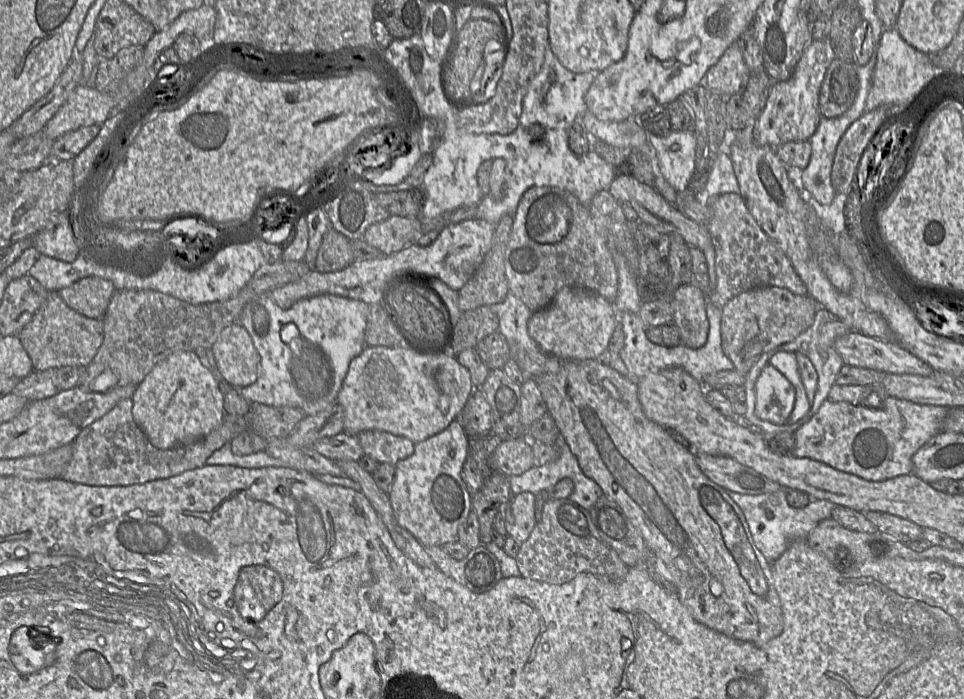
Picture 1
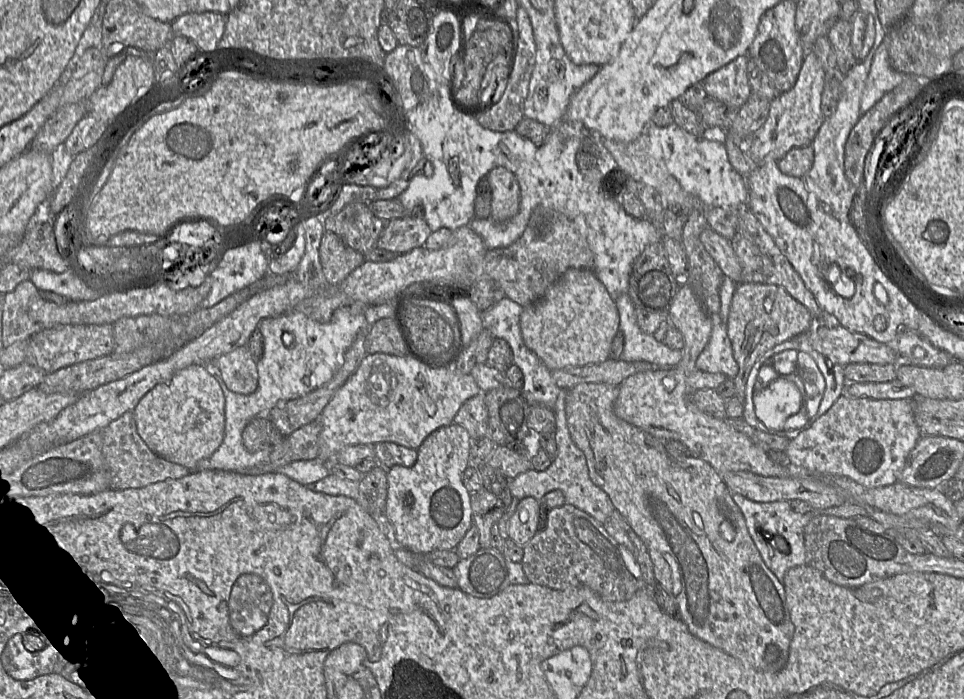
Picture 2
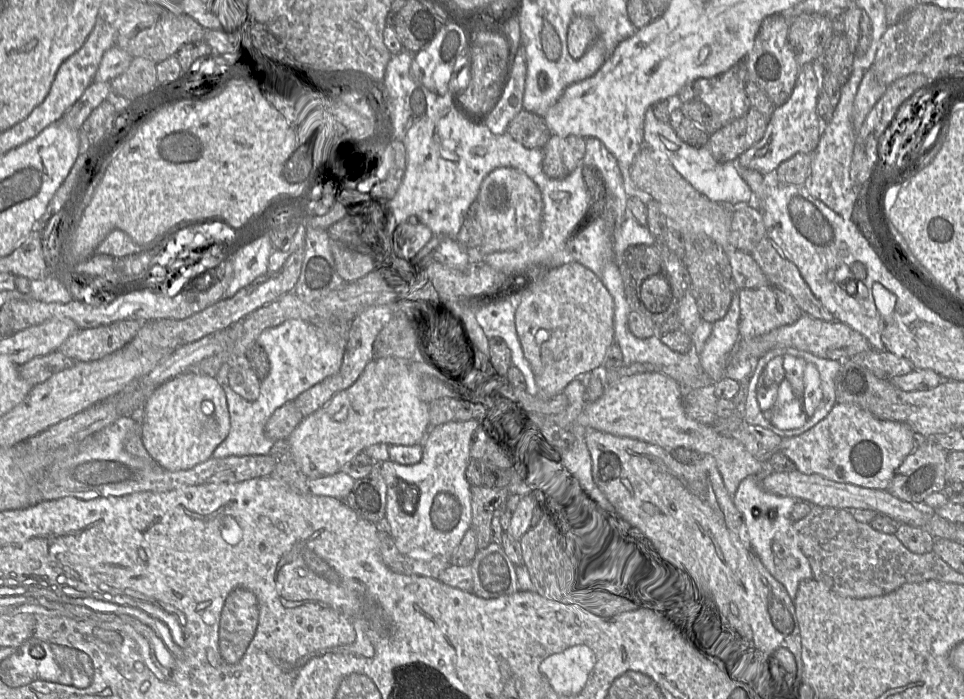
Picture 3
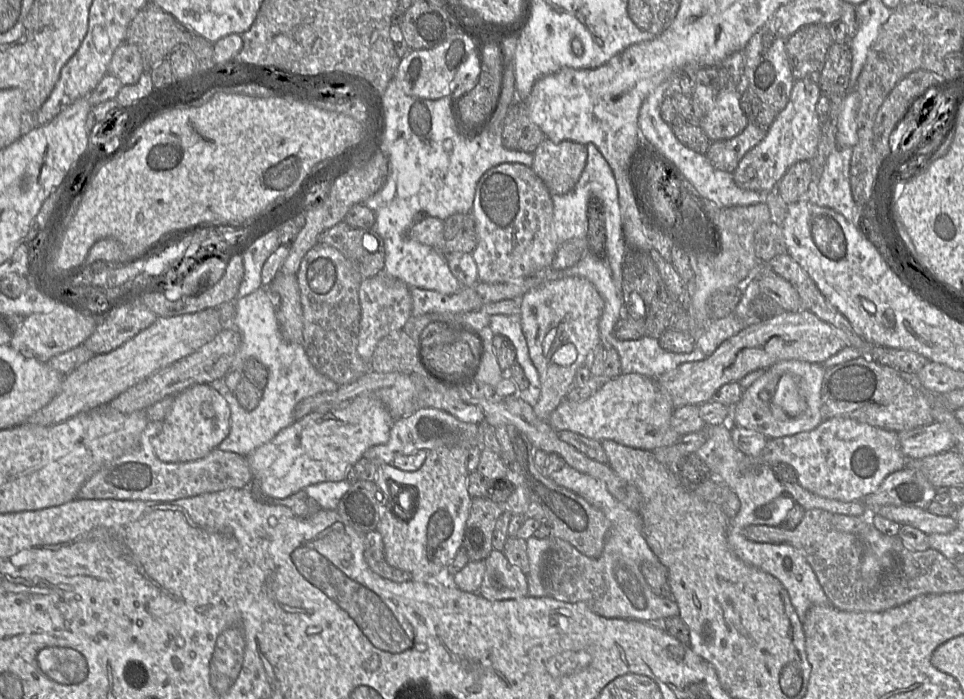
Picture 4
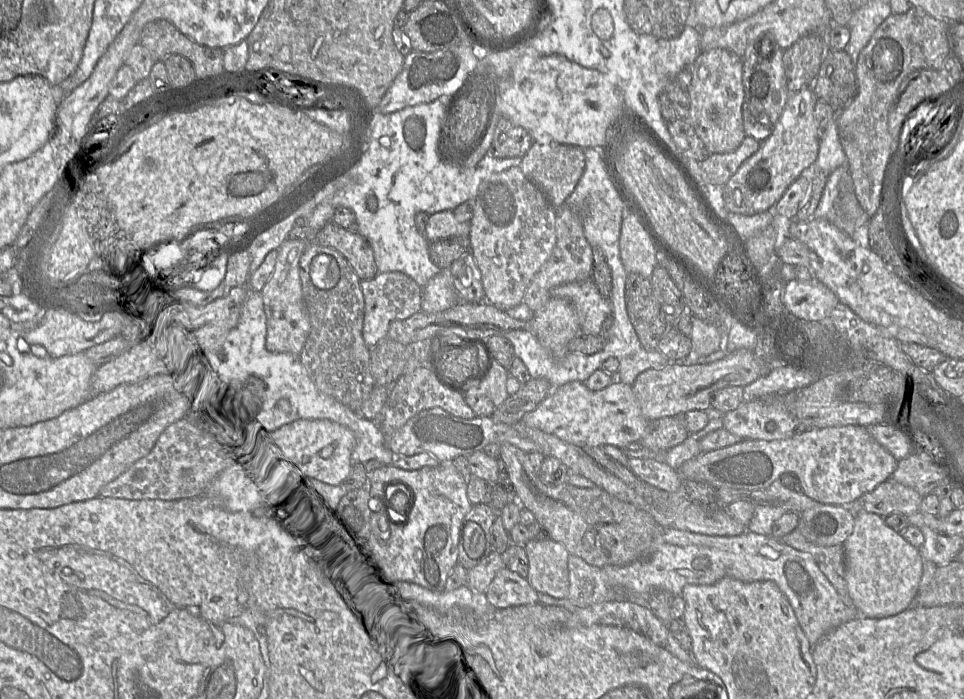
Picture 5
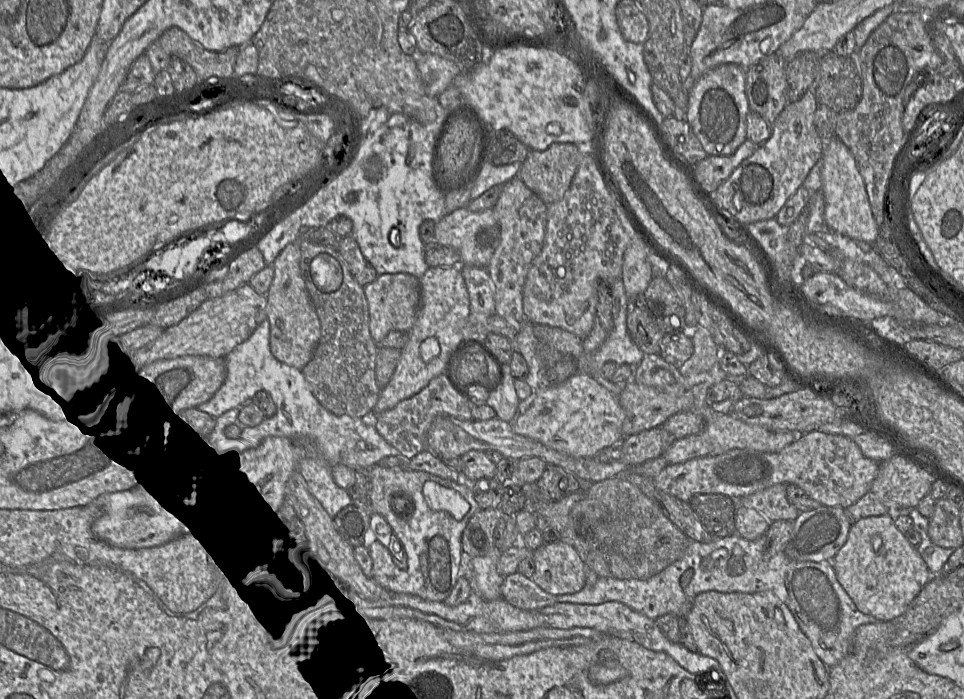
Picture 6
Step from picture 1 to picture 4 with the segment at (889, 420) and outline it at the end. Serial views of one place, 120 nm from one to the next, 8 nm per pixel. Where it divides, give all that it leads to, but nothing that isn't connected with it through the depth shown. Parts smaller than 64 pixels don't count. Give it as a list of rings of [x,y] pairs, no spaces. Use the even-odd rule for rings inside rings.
[[[832,417],[823,419],[810,431],[768,439],[754,462],[787,463],[796,470],[798,483],[804,489],[824,498],[853,502],[875,493],[889,474],[906,466],[907,458],[901,451],[898,432],[850,418]]]

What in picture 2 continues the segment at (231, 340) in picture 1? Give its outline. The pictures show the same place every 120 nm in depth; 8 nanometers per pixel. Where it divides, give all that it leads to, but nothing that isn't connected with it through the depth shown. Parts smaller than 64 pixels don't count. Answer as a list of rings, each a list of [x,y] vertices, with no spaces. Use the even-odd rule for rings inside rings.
[[[246,346],[220,356],[218,367],[227,387],[238,394],[249,395],[259,384],[257,361]]]

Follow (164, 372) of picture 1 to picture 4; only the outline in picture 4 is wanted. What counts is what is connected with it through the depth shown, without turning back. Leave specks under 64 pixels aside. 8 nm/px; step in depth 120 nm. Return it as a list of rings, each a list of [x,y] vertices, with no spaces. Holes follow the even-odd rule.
[[[210,384],[191,386],[174,396],[161,431],[151,439],[159,460],[165,463],[183,463],[207,456],[230,432],[230,408],[224,396]]]

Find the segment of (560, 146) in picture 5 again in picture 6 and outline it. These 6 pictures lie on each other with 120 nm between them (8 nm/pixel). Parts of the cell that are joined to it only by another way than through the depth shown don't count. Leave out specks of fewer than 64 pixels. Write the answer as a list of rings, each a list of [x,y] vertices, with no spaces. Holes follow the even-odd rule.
[[[553,143],[544,151],[530,150],[518,177],[546,204],[561,200],[583,158],[575,143]]]

